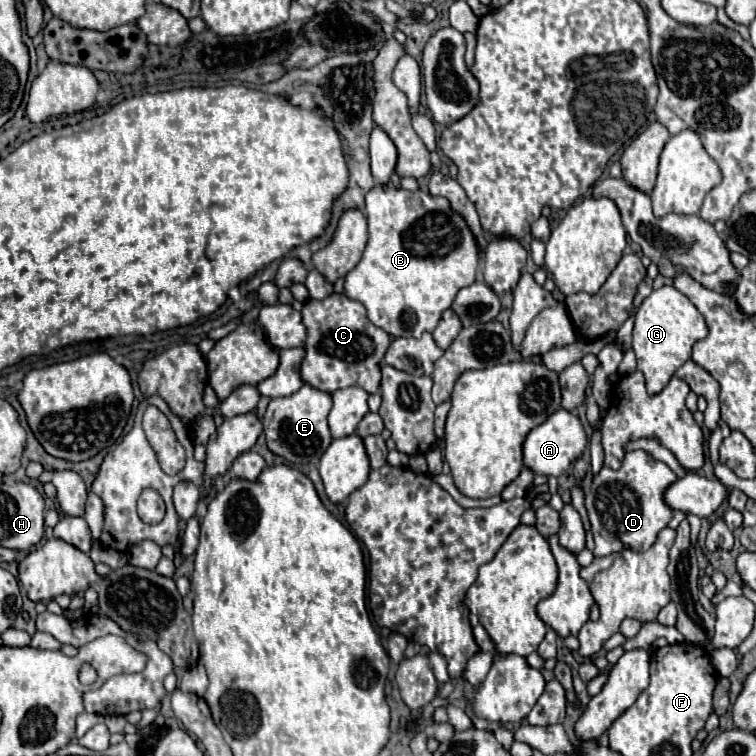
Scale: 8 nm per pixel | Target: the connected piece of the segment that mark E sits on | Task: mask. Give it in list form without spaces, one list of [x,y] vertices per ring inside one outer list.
[[[304,384],[296,394],[274,398],[268,404],[268,410],[262,418],[264,434],[268,438],[268,448],[286,458],[292,464],[310,464],[322,458],[322,452],[332,442],[332,434],[328,428],[328,414],[332,408],[332,396],[328,392],[318,392],[318,388],[310,388]]]

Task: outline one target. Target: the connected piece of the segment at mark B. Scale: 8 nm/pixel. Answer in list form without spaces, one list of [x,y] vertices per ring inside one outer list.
[[[388,182],[388,184],[378,184],[378,186],[374,186],[374,188],[366,194],[366,210],[364,210],[364,212],[366,212],[366,218],[368,218],[368,234],[370,234],[370,238],[368,238],[368,246],[366,246],[366,250],[364,250],[360,262],[358,262],[356,268],[350,270],[348,276],[346,276],[346,282],[344,282],[344,292],[346,292],[346,296],[348,296],[350,300],[362,302],[362,304],[366,306],[366,310],[368,310],[370,322],[376,324],[378,328],[386,330],[388,334],[396,336],[396,338],[400,338],[400,336],[414,336],[414,338],[418,338],[418,336],[422,336],[424,332],[432,332],[432,330],[438,326],[438,320],[440,320],[442,312],[448,310],[450,304],[454,302],[454,296],[458,294],[458,290],[464,288],[464,286],[474,284],[474,280],[476,280],[476,270],[478,270],[478,262],[480,262],[480,246],[478,246],[476,236],[472,234],[470,226],[466,224],[466,220],[464,220],[458,212],[454,212],[454,210],[450,208],[450,202],[448,202],[446,198],[442,198],[442,196],[430,196],[428,192],[422,192],[422,190],[414,190],[414,192],[402,190],[402,188],[396,188],[396,186],[390,184],[390,182]]]

